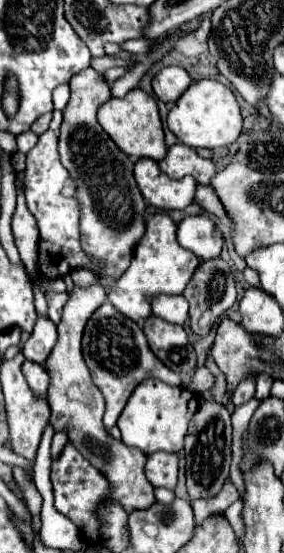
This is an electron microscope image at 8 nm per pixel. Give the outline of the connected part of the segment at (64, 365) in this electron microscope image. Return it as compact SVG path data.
M99 283L93 287L87 287L87 289L75 287L73 293L69 295L69 301L63 309L61 323L57 325L59 339L57 339L51 355L45 361L45 369L51 377L49 393L47 393L47 401L51 407L49 423L55 433L67 431L67 437L71 443L75 443L77 451L81 451L81 455L89 463L93 463L93 467L99 467L99 471L103 471L103 475L107 475L107 481L111 483L111 499L115 503L119 503L127 511L147 509L155 503L153 487L145 479L145 473L143 473L147 455L141 453L139 449L123 445L119 439L113 439L107 433L105 425L103 425L105 401L103 401L101 391L91 381L89 369L81 355L83 327L85 327L87 319L93 315L93 311L97 307L101 307L105 301L107 301L107 291Z

